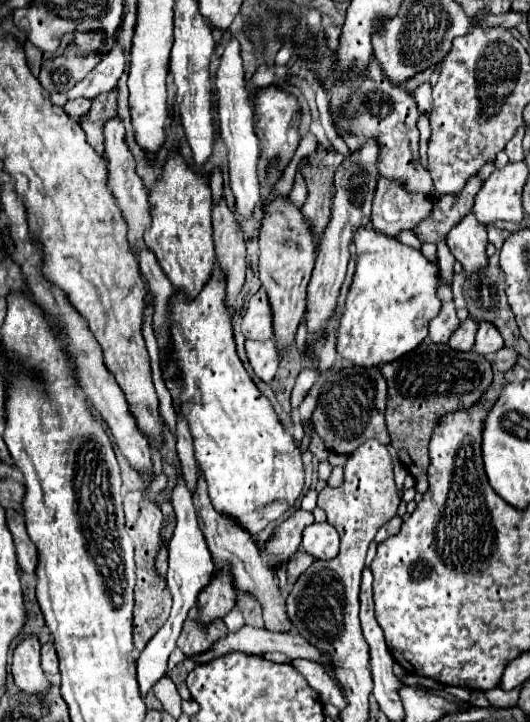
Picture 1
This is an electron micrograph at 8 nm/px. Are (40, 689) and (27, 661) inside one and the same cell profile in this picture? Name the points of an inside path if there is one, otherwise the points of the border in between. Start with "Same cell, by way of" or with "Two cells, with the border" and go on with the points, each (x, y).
Same cell, by way of (34, 674)

